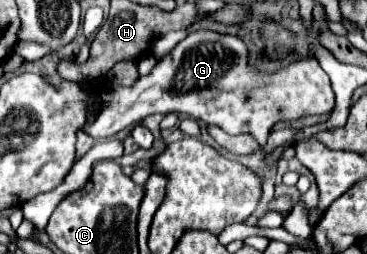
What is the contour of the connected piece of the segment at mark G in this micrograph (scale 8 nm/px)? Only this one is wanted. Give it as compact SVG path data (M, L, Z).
M208 29L190 33L156 63L150 75L140 77L134 85L118 87L106 83L100 89L102 105L98 117L94 123L84 125L82 131L90 137L110 137L152 113L184 113L208 125L218 125L230 135L252 135L264 145L270 127L278 119L296 119L334 109L330 79L316 59L294 63L274 75L256 73L246 61L248 49L238 37Z

